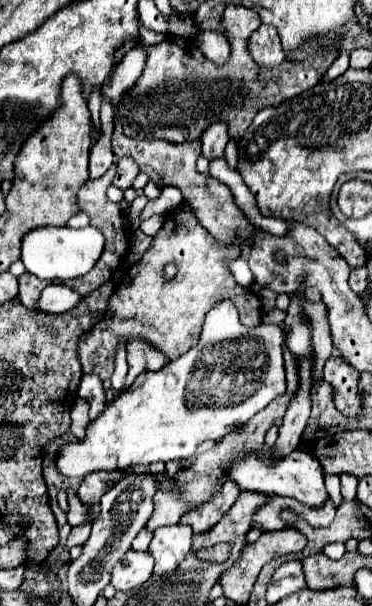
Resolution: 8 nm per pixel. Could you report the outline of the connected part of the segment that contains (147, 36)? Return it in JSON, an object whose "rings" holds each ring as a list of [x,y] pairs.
{"rings":[[[140,24],[139,40],[145,46],[151,46],[167,39],[167,35],[146,29]]]}

